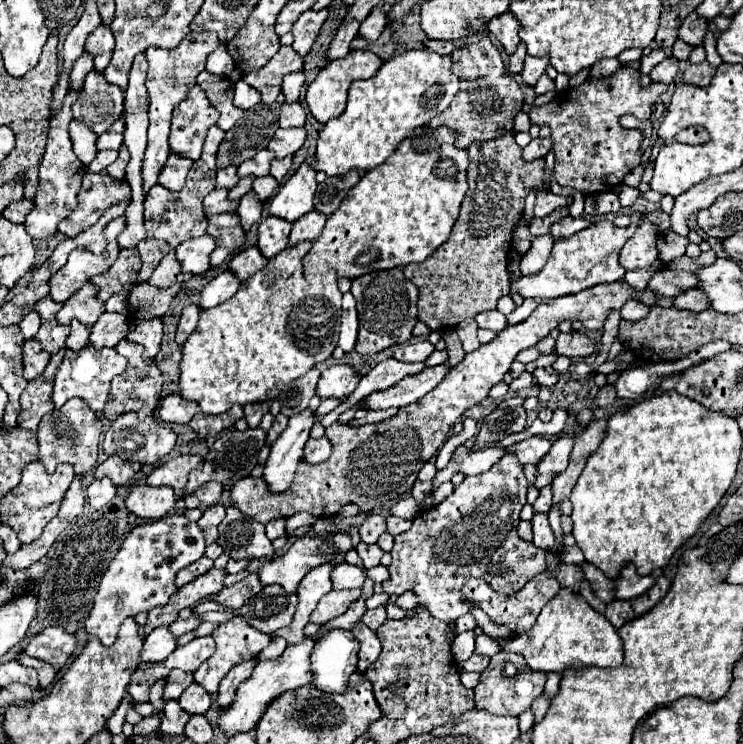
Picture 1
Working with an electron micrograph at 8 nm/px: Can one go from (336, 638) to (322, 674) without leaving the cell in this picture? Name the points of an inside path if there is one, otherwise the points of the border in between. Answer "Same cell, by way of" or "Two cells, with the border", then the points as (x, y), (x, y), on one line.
Same cell, by way of (334, 656)

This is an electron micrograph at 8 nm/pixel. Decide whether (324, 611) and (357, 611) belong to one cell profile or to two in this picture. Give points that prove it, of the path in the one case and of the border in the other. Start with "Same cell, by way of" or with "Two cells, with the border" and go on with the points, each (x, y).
Two cells, with the border (321, 626), (325, 625), (332, 619), (335, 619), (336, 617), (343, 615), (348, 610), (350, 604), (358, 599)

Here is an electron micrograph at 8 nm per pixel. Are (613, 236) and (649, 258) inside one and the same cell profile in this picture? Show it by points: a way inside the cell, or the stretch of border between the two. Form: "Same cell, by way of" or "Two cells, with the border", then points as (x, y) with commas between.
Two cells, with the border (626, 272), (619, 265), (619, 253), (625, 246), (625, 243), (640, 228), (641, 221), (645, 215)

